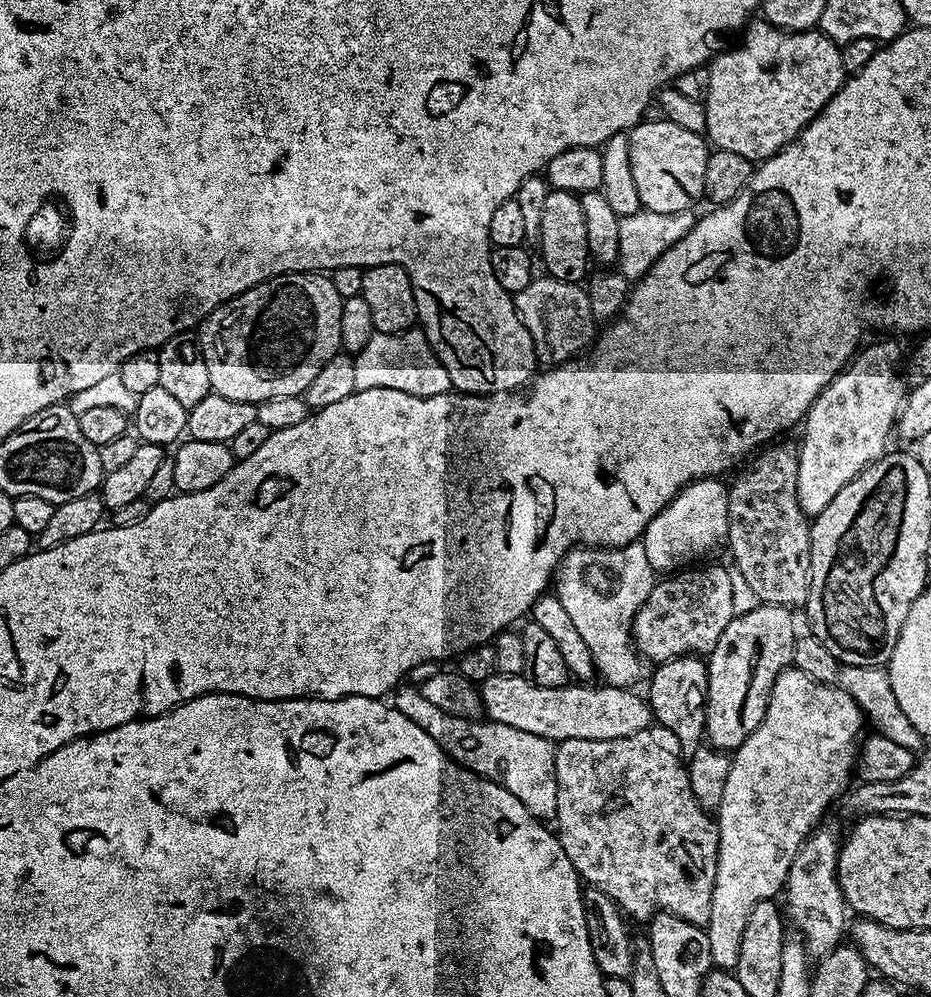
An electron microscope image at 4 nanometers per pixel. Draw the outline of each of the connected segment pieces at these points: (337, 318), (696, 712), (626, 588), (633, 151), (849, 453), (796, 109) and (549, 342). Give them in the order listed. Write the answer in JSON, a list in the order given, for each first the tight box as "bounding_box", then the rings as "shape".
[{"bounding_box":[198,272,344,405],"shape":[[[287,272],[281,276],[264,280],[258,286],[238,294],[225,304],[218,305],[210,315],[204,317],[198,328],[200,353],[206,362],[206,371],[210,373],[212,391],[222,394],[222,398],[234,398],[234,402],[250,402],[254,405],[260,404],[266,398],[303,396],[306,386],[310,386],[310,382],[314,382],[314,377],[317,376],[318,370],[322,370],[322,366],[326,362],[330,362],[330,358],[334,358],[341,351],[339,331],[341,329],[343,304],[344,301],[340,299],[338,290],[334,290],[331,275],[323,272]]]},{"bounding_box":[646,655,708,757],"shape":[[[699,655],[679,656],[673,660],[667,660],[665,664],[655,665],[656,673],[648,684],[646,699],[652,707],[652,718],[657,725],[661,724],[674,739],[680,743],[679,751],[685,757],[692,757],[705,743],[704,727],[706,726],[706,702],[708,701],[708,666]]]},{"bounding_box":[554,542,654,688],"shape":[[[640,542],[627,544],[621,548],[585,548],[577,546],[571,548],[570,551],[560,559],[560,567],[556,570],[554,577],[554,594],[562,602],[562,606],[566,606],[570,618],[574,621],[574,627],[578,630],[578,634],[582,634],[582,639],[586,641],[586,646],[590,646],[590,654],[594,654],[594,662],[596,663],[597,673],[604,676],[603,683],[613,688],[626,688],[635,685],[635,680],[640,676],[640,664],[642,665],[642,657],[636,650],[635,644],[632,642],[632,619],[636,617],[636,612],[642,606],[642,602],[646,602],[646,598],[650,594],[654,583],[654,571],[652,570],[649,559],[646,558],[646,550]]]},{"bounding_box":[627,118,710,214],"shape":[[[645,118],[633,126],[627,135],[630,169],[634,174],[641,209],[654,214],[678,214],[689,211],[695,200],[704,200],[706,162],[710,148],[701,133],[674,126],[674,122],[663,118]]]},{"bounding_box":[798,340,906,518],"shape":[[[876,340],[873,344],[865,343],[852,357],[844,371],[839,372],[829,384],[814,398],[807,416],[802,421],[804,428],[804,441],[799,441],[798,451],[798,502],[804,515],[815,518],[830,506],[830,501],[846,482],[850,482],[863,470],[867,464],[874,463],[879,456],[884,455],[889,447],[888,439],[893,439],[896,427],[896,415],[900,413],[900,405],[906,395],[906,384],[902,379],[901,367],[902,352],[892,340]]]},{"bounding_box":[702,19,846,162],"shape":[[[756,19],[743,29],[744,41],[740,48],[732,46],[712,57],[706,68],[708,93],[702,96],[706,110],[706,136],[711,147],[731,150],[753,162],[769,160],[781,152],[821,112],[826,102],[834,98],[838,89],[844,87],[846,79],[840,45],[829,36],[819,30],[788,32],[784,28],[775,28],[769,20]]]},{"bounding_box":[514,274,598,366],"shape":[[[540,274],[532,279],[530,286],[518,290],[514,299],[518,318],[522,326],[526,326],[526,334],[530,334],[530,342],[541,365],[555,366],[577,359],[597,335],[598,321],[594,318],[594,310],[590,310],[588,293],[580,284]]]}]

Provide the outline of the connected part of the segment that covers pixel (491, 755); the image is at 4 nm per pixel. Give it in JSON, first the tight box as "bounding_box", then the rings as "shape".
{"bounding_box":[395,686,558,818],"shape":[[[400,686],[395,689],[395,708],[402,714],[406,714],[410,722],[418,722],[418,726],[422,726],[422,730],[426,730],[426,734],[430,734],[430,738],[438,742],[438,746],[446,755],[452,757],[463,768],[467,768],[469,772],[483,776],[486,780],[499,781],[506,790],[510,790],[510,794],[514,794],[514,798],[518,798],[526,806],[526,810],[533,812],[537,818],[555,817],[558,806],[558,782],[556,781],[556,744],[553,741],[538,738],[538,734],[526,734],[526,730],[514,730],[514,726],[493,724],[487,718],[446,714],[446,710],[438,710],[438,706],[426,702],[426,698],[422,698],[419,687],[404,687]]]}

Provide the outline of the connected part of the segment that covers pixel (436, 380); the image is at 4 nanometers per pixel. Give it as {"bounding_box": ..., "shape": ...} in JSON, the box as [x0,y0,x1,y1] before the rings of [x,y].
{"bounding_box":[354,330,453,396],"shape":[[[420,330],[398,334],[376,332],[365,348],[355,353],[354,359],[354,386],[357,390],[385,388],[402,390],[415,396],[433,396],[453,391],[450,374],[446,374],[446,366],[442,366],[442,362],[436,357],[423,331]]]}

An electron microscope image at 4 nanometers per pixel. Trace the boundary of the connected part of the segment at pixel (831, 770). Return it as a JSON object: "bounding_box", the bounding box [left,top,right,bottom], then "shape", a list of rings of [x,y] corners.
{"bounding_box":[706,666,866,969],"shape":[[[791,666],[778,674],[770,694],[770,706],[766,706],[766,718],[762,718],[758,730],[731,753],[730,774],[726,774],[726,790],[718,809],[718,870],[706,925],[710,958],[717,969],[735,969],[750,910],[754,910],[758,902],[776,900],[783,893],[798,850],[823,821],[820,819],[827,814],[828,807],[845,795],[848,775],[851,772],[853,775],[858,764],[860,727],[865,724],[866,717],[858,702],[836,684],[819,684],[810,674],[802,674],[802,670]]]}

